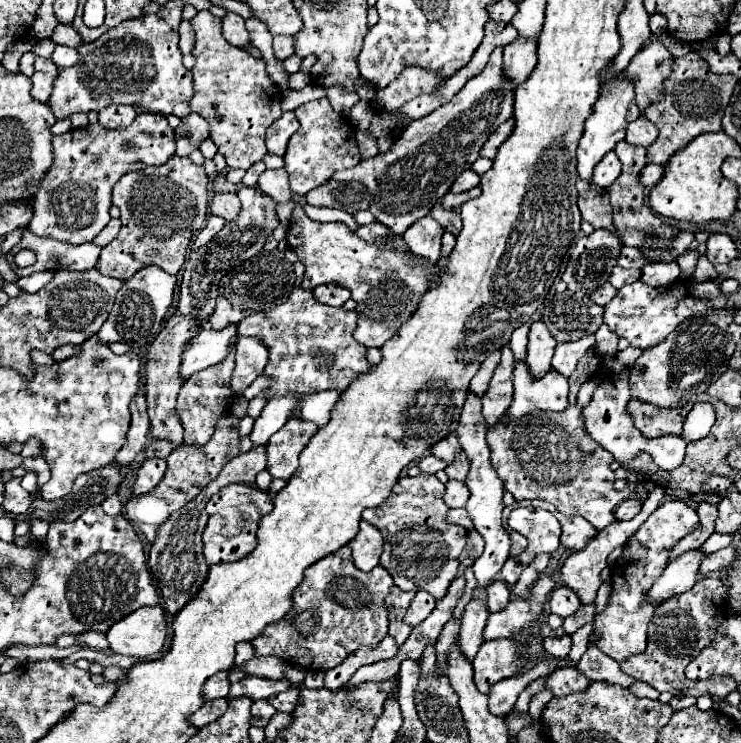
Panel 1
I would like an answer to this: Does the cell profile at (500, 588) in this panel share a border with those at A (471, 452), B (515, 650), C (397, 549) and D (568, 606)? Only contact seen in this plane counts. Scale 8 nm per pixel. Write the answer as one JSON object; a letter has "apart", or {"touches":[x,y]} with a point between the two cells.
{"A":{"touches":[491,583]},"B":"apart","C":"apart","D":"apart"}

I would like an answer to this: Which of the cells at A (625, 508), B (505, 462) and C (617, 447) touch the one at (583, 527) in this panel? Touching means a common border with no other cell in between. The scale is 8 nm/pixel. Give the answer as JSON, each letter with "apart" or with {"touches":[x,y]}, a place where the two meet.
{"A":"apart","B":{"touches":[559,510]},"C":"apart"}

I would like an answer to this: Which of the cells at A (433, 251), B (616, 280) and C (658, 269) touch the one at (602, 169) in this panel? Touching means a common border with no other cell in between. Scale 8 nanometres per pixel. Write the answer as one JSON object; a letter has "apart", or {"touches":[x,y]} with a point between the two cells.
{"A":"apart","B":"apart","C":"apart"}

